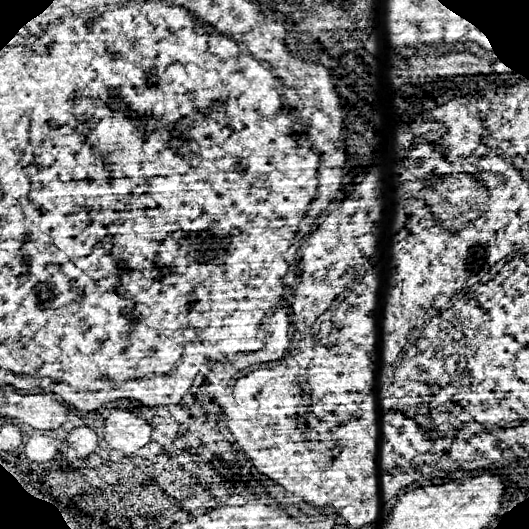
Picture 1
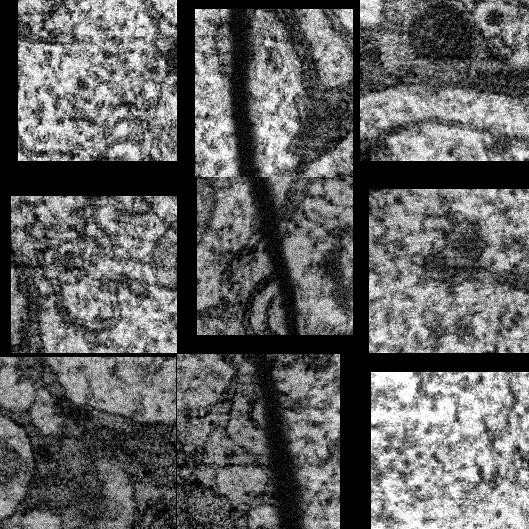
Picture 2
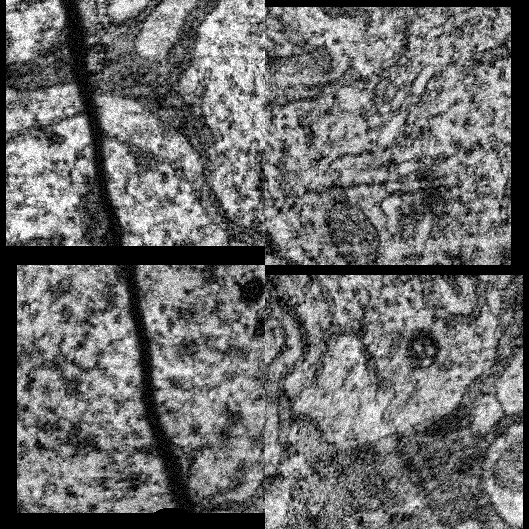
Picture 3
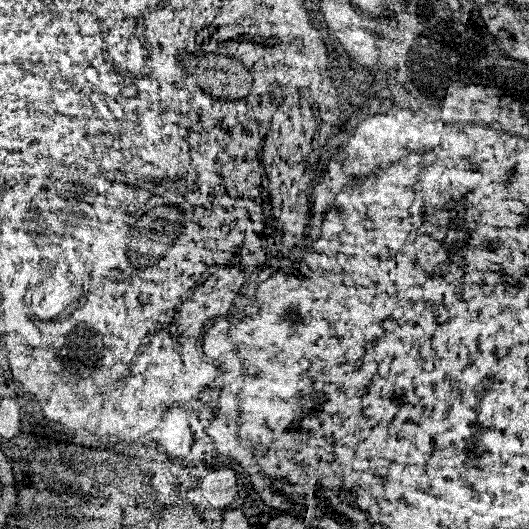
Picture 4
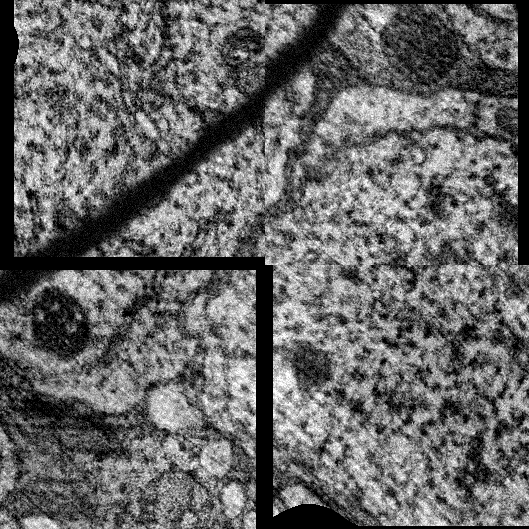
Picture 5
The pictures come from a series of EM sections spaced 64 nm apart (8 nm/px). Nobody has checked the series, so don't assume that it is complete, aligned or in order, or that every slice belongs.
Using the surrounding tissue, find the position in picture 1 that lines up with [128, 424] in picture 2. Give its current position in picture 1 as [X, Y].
[262, 476]

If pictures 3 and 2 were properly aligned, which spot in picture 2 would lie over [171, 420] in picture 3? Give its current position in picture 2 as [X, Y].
[313, 432]

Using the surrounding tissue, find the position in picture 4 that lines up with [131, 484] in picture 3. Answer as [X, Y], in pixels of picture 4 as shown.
[432, 492]

